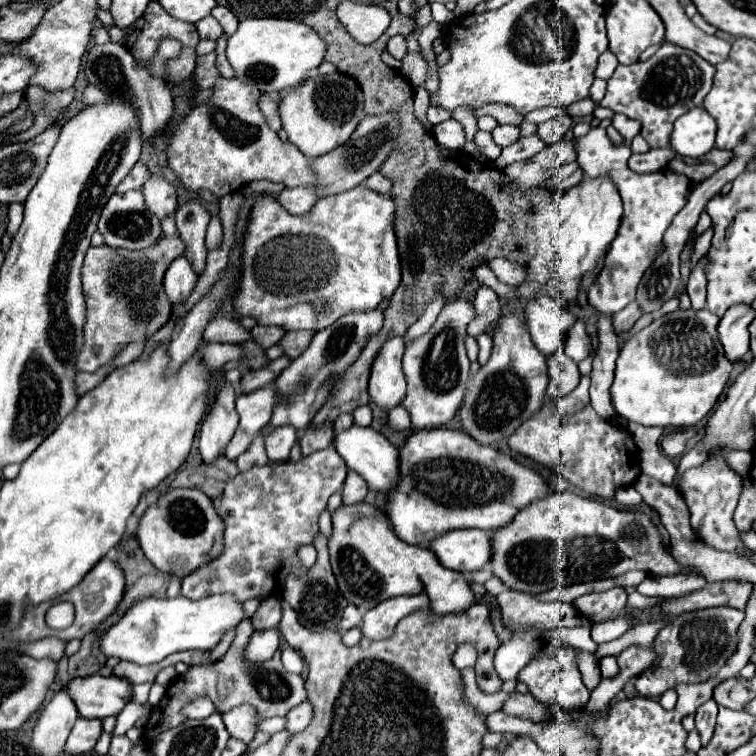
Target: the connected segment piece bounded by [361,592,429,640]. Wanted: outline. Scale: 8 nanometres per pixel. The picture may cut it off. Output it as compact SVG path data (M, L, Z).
M425 592L415 596L397 596L389 598L365 614L363 620L363 636L369 640L385 640L395 632L397 622L409 612L429 608L429 598Z

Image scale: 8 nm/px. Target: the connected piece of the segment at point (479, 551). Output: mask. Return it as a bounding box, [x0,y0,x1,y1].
[429,530,493,574]

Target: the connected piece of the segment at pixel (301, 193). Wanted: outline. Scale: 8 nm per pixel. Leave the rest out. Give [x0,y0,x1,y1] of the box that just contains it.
[277,188,317,214]

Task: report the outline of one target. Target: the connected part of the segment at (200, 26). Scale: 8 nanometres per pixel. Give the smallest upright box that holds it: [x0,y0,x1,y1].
[195,16,223,40]

